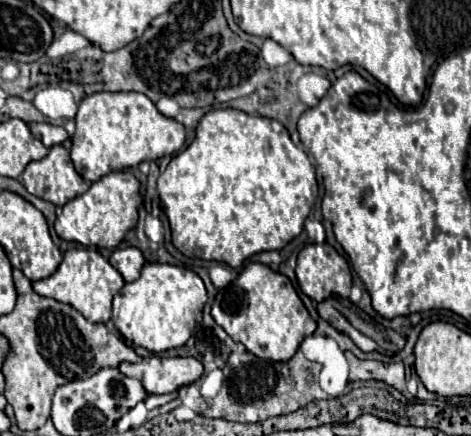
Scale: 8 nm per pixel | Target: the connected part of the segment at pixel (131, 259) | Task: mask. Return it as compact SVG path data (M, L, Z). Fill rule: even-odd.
M124 247L124 249L116 249L110 255L110 263L114 269L120 271L124 281L136 281L140 277L144 257L136 247Z

